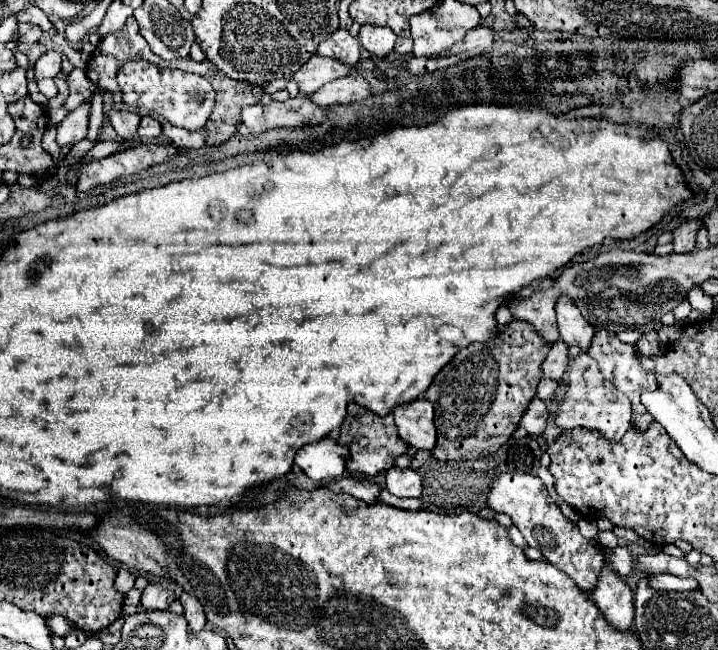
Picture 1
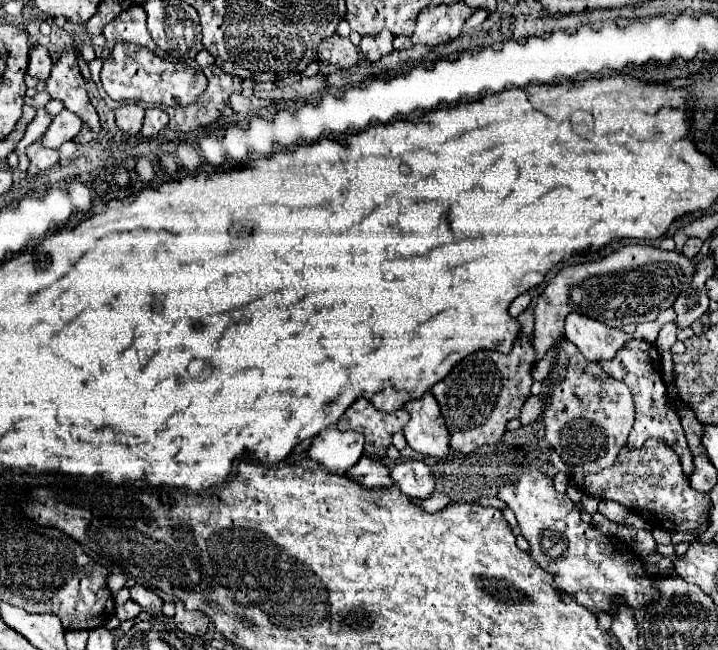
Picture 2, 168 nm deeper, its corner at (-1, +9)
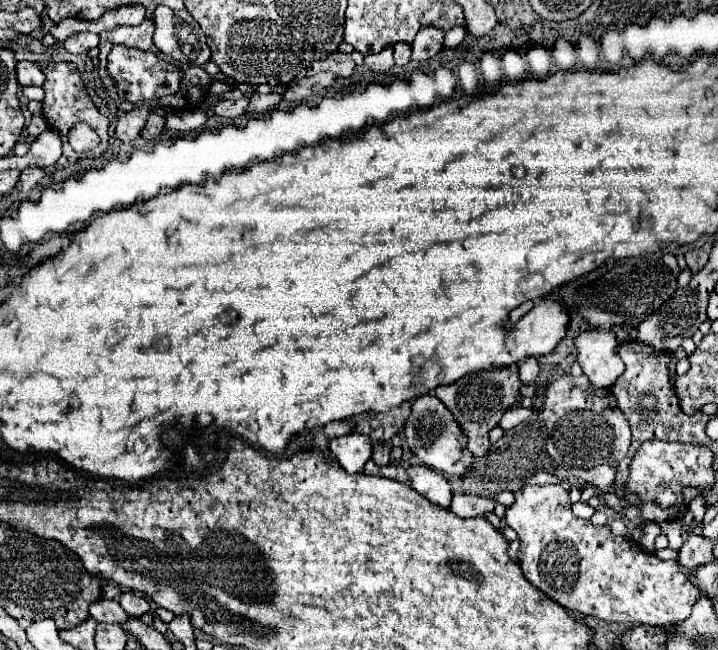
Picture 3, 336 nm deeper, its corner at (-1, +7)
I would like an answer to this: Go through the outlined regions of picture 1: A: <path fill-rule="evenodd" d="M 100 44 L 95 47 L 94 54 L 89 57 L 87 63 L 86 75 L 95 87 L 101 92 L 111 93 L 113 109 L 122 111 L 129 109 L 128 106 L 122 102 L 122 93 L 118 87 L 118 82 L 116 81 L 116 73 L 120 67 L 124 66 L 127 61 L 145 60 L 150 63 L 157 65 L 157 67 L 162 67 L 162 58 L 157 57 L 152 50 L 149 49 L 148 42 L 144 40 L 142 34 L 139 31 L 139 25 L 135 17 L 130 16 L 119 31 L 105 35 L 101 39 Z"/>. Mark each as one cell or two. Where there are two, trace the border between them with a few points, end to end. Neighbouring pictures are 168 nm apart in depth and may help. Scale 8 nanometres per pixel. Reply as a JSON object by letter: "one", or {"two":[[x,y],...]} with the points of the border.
{"A":"one"}

